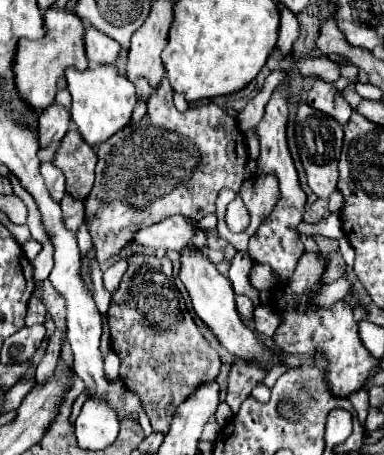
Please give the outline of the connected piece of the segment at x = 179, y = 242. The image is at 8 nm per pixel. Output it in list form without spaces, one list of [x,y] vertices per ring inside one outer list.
[[[170,216],[158,224],[142,228],[136,232],[134,242],[148,248],[184,248],[192,238],[192,226],[184,216]]]

